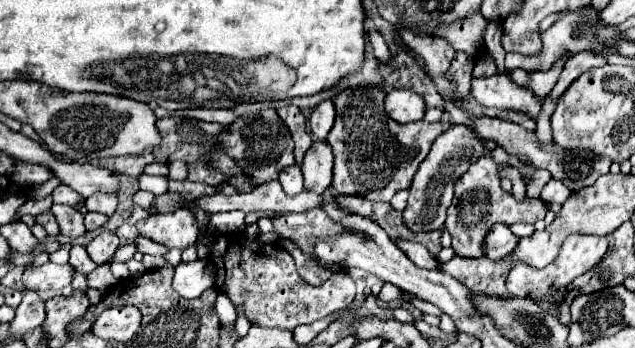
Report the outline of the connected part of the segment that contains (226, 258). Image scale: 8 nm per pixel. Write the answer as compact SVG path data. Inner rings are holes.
M239 233L213 237L211 263L215 265L215 287L223 291L235 305L241 305L249 321L255 321L263 327L293 331L297 325L313 323L339 309L349 307L355 297L355 283L343 271L335 271L331 275L331 281L325 281L321 285L301 281L293 257L281 247L269 245L261 253L249 247L241 247L239 255Z

